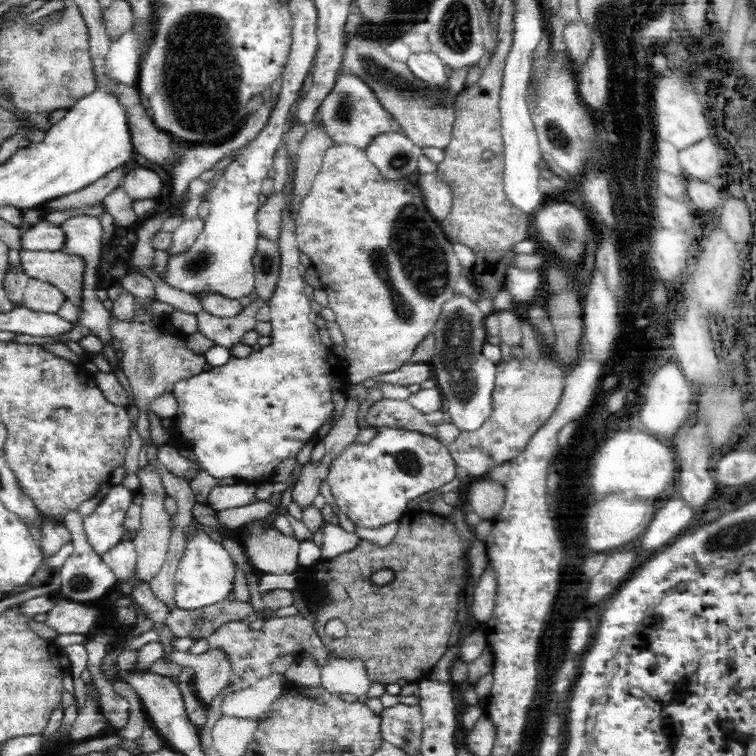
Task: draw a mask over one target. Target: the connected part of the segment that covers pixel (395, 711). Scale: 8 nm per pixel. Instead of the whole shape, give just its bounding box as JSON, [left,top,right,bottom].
[382,703,423,755]

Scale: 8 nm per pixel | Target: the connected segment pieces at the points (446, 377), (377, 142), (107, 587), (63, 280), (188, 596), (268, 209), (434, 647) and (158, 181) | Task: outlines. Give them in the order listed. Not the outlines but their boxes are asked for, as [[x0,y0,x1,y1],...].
[[428,293,496,432],[365,133,423,179],[58,510,118,605],[19,250,84,310],[174,533,236,610],[256,191,284,240],[297,510,470,684],[122,167,164,200]]

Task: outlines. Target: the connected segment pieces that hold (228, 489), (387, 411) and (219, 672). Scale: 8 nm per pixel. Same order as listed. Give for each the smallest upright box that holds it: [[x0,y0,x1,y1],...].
[[206,482,256,512],[366,399,439,440],[170,650,230,707]]

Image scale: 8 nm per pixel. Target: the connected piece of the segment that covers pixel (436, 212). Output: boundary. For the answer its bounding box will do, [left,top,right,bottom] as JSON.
[418,173,453,224]

